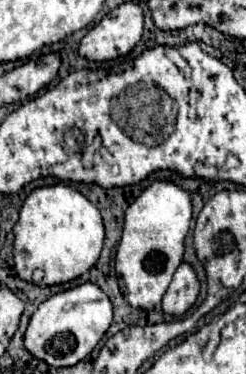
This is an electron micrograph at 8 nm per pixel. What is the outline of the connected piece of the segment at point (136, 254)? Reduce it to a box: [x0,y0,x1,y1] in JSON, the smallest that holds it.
[115,181,191,309]

